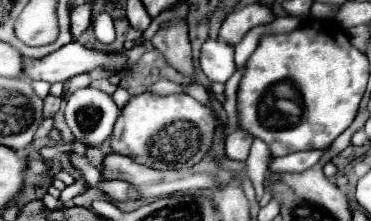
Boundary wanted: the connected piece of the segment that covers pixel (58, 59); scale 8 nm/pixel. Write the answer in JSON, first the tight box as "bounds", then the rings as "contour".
{"bounds":[23,41,131,83],"contour":[[[73,41],[43,59],[27,59],[23,65],[23,75],[27,79],[43,79],[47,83],[57,83],[67,81],[79,73],[89,73],[93,69],[105,69],[121,77],[131,73],[125,53],[87,49]]]}

